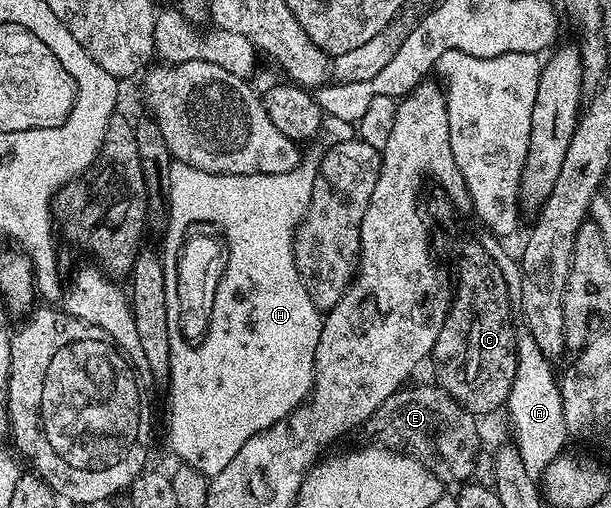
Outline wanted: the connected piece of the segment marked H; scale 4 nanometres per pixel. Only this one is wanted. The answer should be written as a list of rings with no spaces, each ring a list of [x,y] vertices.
[[[177,163],[170,166],[164,253],[178,264],[178,273],[170,271],[166,275],[168,323],[176,327],[176,317],[192,312],[184,306],[193,304],[194,299],[216,297],[216,287],[222,281],[232,283],[232,311],[256,313],[256,335],[252,335],[252,339],[232,339],[226,345],[218,345],[218,341],[212,345],[208,335],[194,335],[194,331],[179,333],[174,329],[170,332],[170,340],[174,344],[170,346],[168,399],[186,399],[184,411],[190,419],[174,421],[174,427],[164,425],[164,435],[171,451],[179,457],[178,461],[183,466],[194,468],[207,479],[224,471],[248,439],[271,429],[278,421],[285,421],[309,398],[314,388],[314,363],[318,356],[318,344],[324,335],[324,317],[318,306],[312,303],[294,258],[294,235],[314,190],[314,173],[302,172],[228,175],[205,173],[196,167]]]

